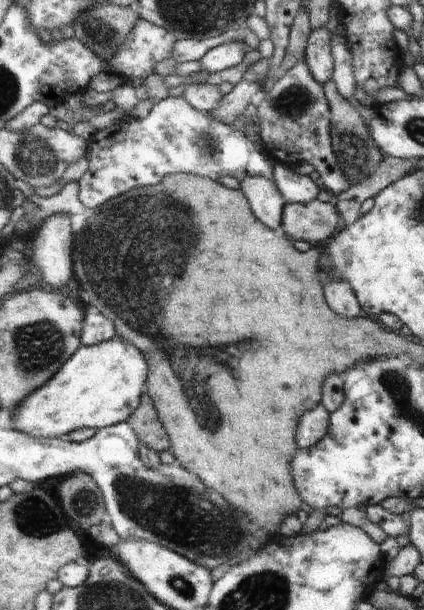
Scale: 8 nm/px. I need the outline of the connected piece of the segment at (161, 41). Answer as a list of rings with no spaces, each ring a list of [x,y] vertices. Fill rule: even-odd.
[[[141,16],[137,18],[135,26],[133,26],[133,31],[129,32],[129,37],[125,46],[107,62],[103,62],[102,72],[115,74],[124,79],[128,79],[129,76],[138,79],[145,79],[151,76],[155,71],[157,64],[162,62],[167,58],[171,58],[173,54],[173,46],[175,46],[175,36],[171,32],[167,32],[165,28],[153,24],[153,22],[147,22],[143,20]]]

